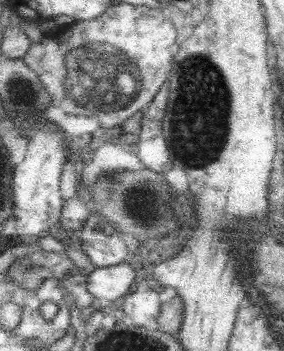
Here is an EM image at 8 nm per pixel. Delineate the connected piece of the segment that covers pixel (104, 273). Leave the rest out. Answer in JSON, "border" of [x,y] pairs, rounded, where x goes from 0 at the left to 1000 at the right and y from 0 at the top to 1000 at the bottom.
{"border":[[[419,752],[391,764],[342,764],[313,786],[313,832],[356,860],[398,860],[426,843],[454,843],[461,809],[496,798],[496,775],[475,775],[468,752]]]}

